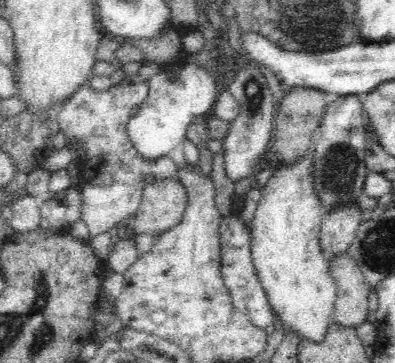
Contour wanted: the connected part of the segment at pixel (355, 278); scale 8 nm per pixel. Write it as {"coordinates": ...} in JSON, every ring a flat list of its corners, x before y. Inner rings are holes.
{"coordinates":[[347,252,331,258,329,264,337,287,332,321,357,329,367,321,367,296,372,287,366,283,358,262]]}

